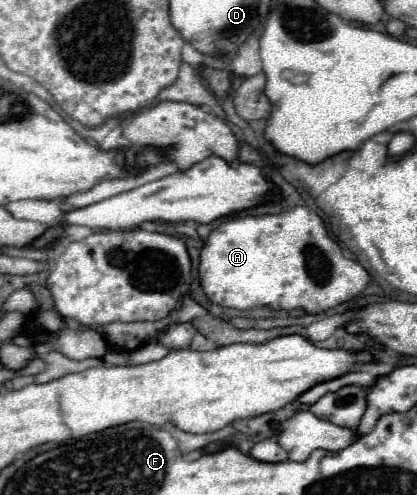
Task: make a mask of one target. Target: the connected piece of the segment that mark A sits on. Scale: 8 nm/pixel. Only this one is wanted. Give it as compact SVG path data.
M301 205L279 215L233 217L213 229L201 249L199 283L209 301L223 307L303 309L317 315L359 295L369 283L369 273L343 257L319 215Z

